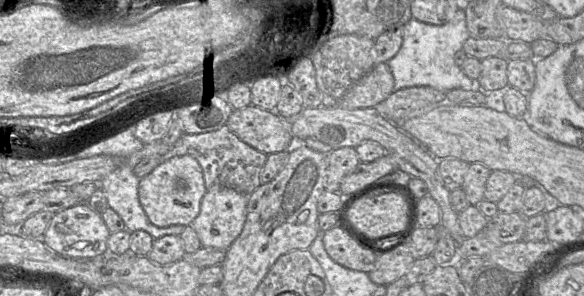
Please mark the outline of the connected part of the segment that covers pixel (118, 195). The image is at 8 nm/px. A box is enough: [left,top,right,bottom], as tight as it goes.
[99,161,185,239]

